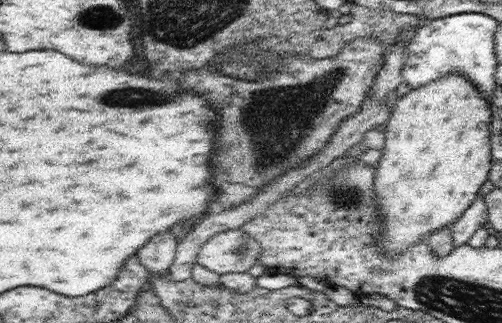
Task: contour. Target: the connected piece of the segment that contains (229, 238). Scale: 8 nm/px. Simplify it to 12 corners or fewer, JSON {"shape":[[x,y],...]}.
{"shape":[[241,228],[213,235],[199,265],[217,274],[260,264],[260,244]]}

